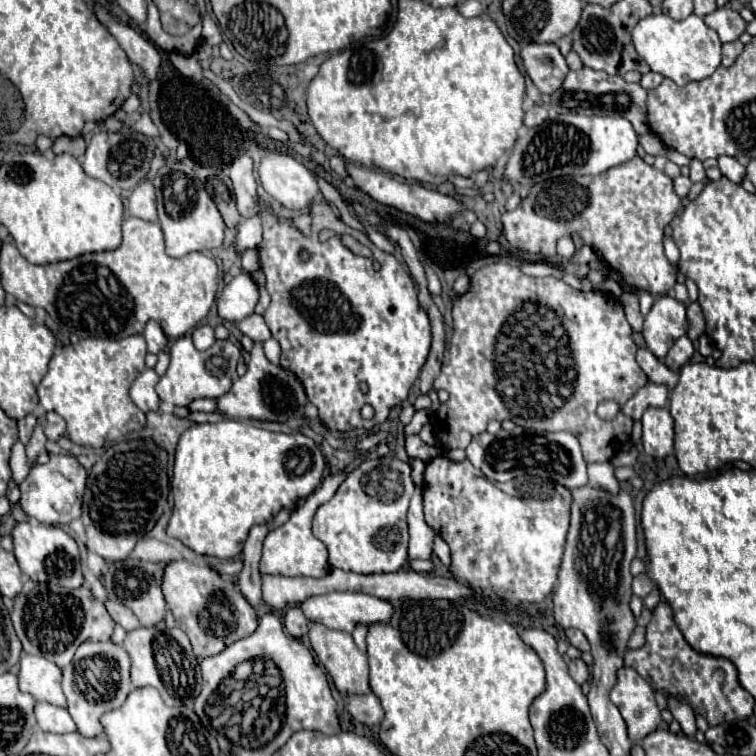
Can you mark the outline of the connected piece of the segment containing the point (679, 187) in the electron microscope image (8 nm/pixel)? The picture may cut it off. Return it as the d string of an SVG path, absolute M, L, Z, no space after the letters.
M684 175L676 177L676 179L674 179L674 191L676 191L676 195L678 195L680 199L684 199L684 197L688 195L690 185L692 185L692 181L690 181L688 177L684 177Z

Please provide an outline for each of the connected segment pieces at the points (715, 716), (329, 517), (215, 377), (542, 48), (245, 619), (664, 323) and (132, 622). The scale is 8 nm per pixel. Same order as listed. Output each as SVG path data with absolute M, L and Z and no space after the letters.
M660 601L652 613L652 621L646 627L646 645L636 651L626 651L624 665L636 669L644 679L648 679L654 691L688 703L696 715L706 715L710 725L730 723L752 715L754 697L740 687L736 667L724 657L696 653L676 627L672 609L666 601Z
M394 455L368 459L352 469L336 495L316 509L312 533L326 545L332 567L354 573L392 573L406 563L406 511L414 493L410 465Z
M190 335L176 339L170 347L170 367L168 367L166 375L156 385L156 393L158 393L160 401L172 403L178 407L186 407L194 399L202 399L202 397L218 399L218 397L222 397L232 385L240 355L242 355L240 347L232 341L216 341L210 349L198 351L194 347Z
M530 43L520 51L520 57L528 77L540 93L554 93L568 73L568 65L554 43Z
M186 559L170 561L164 567L162 593L168 609L176 619L176 625L188 635L198 659L218 655L228 645L256 631L258 623L254 607L232 581L224 581L222 575L208 565L196 565Z
M662 295L656 299L642 327L646 349L652 351L658 359L662 359L672 347L672 343L686 331L686 307L670 295Z
M106 601L104 605L106 605L106 609L108 609L110 617L112 617L116 623L120 623L126 631L132 631L132 629L136 629L136 627L138 627L138 619L136 619L136 617L134 617L134 613L132 613L128 607L124 607L122 603Z

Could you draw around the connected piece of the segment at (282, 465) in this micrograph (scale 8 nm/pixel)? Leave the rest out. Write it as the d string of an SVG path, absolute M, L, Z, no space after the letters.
M236 419L194 423L180 435L176 445L172 475L174 509L168 535L180 539L200 555L214 555L220 559L236 557L242 553L250 527L270 521L280 509L294 509L300 499L306 499L322 483L324 469L326 461L320 447L302 433L266 431Z

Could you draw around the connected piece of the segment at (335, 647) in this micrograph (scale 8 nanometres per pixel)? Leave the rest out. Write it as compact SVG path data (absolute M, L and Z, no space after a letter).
M310 621L308 639L310 639L310 645L312 645L318 661L326 667L328 675L332 677L334 685L338 687L338 691L342 695L370 691L370 685L368 685L368 657L354 645L352 635L346 635L342 631L332 631L332 629L316 623L316 621Z

